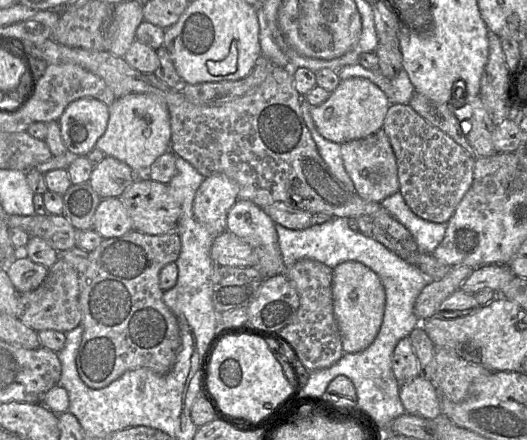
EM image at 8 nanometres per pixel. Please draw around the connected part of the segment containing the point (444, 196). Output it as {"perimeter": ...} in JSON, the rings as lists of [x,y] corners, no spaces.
{"perimeter":[[[391,104],[383,129],[396,157],[399,192],[408,207],[424,220],[447,223],[473,183],[476,158],[446,133],[422,118],[409,104]]]}

